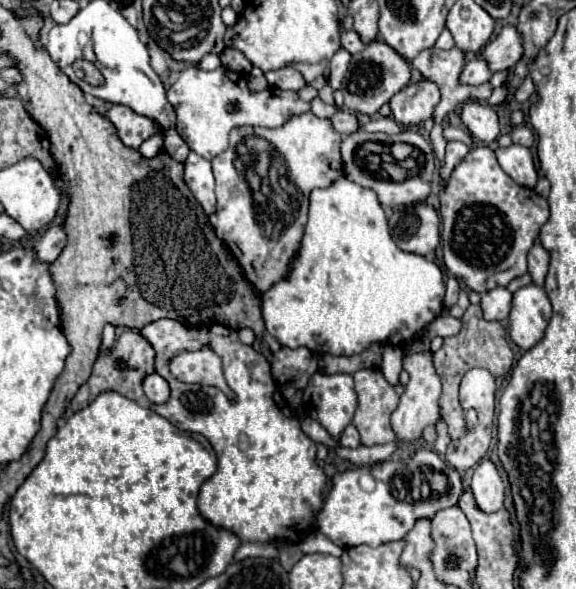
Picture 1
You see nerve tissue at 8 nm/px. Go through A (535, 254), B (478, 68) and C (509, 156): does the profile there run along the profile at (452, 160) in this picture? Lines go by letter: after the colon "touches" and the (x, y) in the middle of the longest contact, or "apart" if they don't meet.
A: apart
B: apart
C: apart

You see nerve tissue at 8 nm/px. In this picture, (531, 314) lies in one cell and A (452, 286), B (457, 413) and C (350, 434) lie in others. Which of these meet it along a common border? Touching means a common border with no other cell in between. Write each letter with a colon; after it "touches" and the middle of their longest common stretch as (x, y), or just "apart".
A: apart
B: touches (507, 334)
C: apart

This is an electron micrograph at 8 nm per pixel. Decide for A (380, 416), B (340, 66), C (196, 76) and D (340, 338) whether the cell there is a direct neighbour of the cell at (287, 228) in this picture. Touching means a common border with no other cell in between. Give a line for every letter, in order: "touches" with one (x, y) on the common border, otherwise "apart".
A: apart
B: apart
C: touches (257, 126)
D: touches (303, 230)

